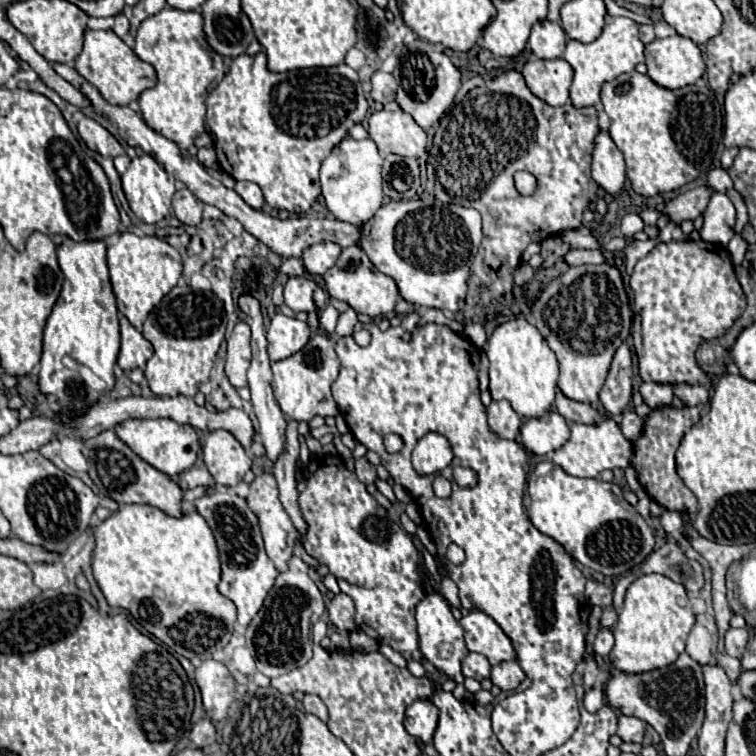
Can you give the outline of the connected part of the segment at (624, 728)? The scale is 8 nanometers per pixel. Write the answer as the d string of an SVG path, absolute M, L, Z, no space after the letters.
M626 715L618 717L618 731L616 731L616 735L622 737L622 741L642 743L644 729L646 729L646 723L636 719L636 717L626 717Z

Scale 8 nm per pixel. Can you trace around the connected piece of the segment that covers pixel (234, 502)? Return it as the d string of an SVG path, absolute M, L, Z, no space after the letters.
M216 491L216 495L200 497L194 501L194 507L206 519L218 543L220 561L222 561L222 581L218 589L222 595L234 601L238 609L238 623L246 627L262 607L262 601L272 589L278 571L274 563L270 563L270 557L264 551L262 535L258 531L258 517L250 511L246 499L238 495L222 495L222 493L226 491Z

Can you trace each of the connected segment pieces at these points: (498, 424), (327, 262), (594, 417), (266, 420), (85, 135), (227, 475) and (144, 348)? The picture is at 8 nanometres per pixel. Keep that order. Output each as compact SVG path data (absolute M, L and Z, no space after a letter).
M492 401L488 405L488 425L504 439L516 439L520 433L522 417L506 401Z
M322 241L322 243L316 243L310 249L306 249L302 255L302 261L304 261L304 267L308 273L324 275L336 263L340 253L342 253L342 247L338 247L332 241Z
M556 391L556 401L554 401L558 413L568 421L568 423L598 423L602 421L602 417L598 415L596 409L592 409L586 403L580 401L572 401L566 395L562 395L562 391Z
M242 293L238 297L238 307L242 309L242 313L246 313L250 319L250 327L252 327L252 365L248 369L248 383L250 383L250 393L252 393L252 405L254 405L254 413L258 417L260 429L258 435L266 447L266 455L270 461L276 461L278 455L284 451L284 433L286 433L286 419L284 413L280 411L274 393L272 393L272 371L270 371L270 357L268 357L268 341L266 341L266 331L264 331L264 323L262 323L262 311L260 311L260 301L248 293Z
M82 117L78 121L78 133L84 139L84 143L100 153L102 157L116 157L116 155L124 155L122 145L118 143L118 139L104 129L100 123L96 123L92 117Z
M224 429L212 431L202 447L204 465L218 485L236 487L248 473L252 459L246 455L240 441Z
M120 315L120 333L122 333L122 345L118 365L122 367L122 371L130 373L134 367L144 367L154 353L150 341L146 341L144 335L136 327L132 327L124 315Z

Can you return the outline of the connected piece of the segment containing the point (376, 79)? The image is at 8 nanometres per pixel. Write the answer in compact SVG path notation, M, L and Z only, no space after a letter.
M376 71L372 75L372 91L370 91L370 97L378 103L388 103L388 101L394 101L394 95L396 95L396 81L390 73L382 73L382 71Z

